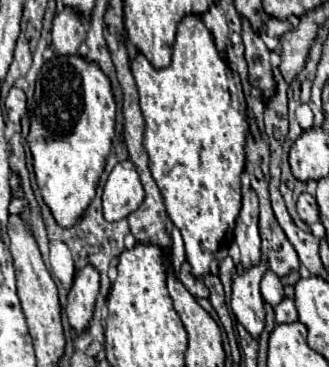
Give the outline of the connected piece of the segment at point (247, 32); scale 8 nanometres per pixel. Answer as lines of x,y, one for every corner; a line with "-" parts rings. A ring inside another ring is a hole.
242,18
242,42
246,46
246,62
250,70
250,82
264,92
264,100
272,96
276,86
270,70
270,50
266,48
262,36
252,30
250,22

